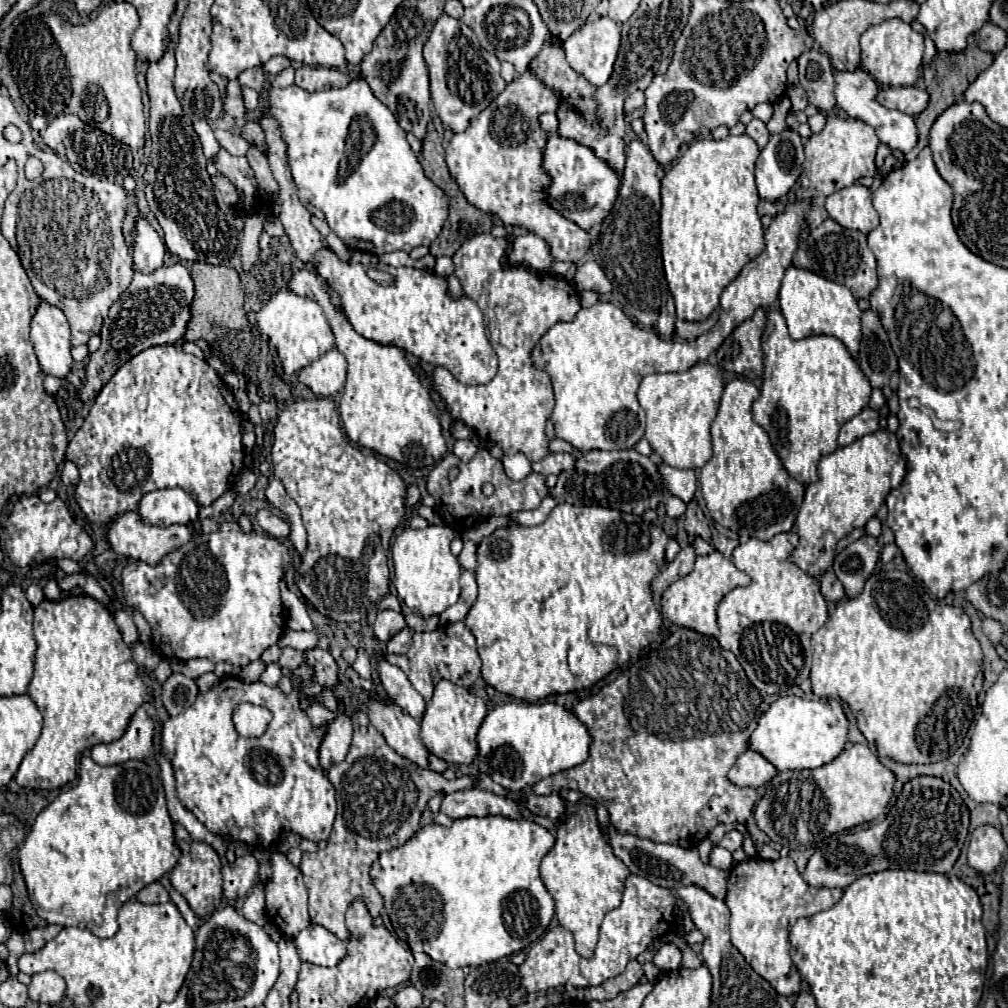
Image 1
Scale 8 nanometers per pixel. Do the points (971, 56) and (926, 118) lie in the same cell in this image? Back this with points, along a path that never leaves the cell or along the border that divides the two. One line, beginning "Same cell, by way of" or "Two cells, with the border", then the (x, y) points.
Same cell, by way of (946, 85)

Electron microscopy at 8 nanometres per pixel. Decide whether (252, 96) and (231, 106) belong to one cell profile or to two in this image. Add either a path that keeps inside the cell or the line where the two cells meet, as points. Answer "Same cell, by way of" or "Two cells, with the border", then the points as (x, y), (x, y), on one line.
Two cells, with the border (241, 86), (241, 98), (243, 99), (245, 107), (249, 110), (250, 114)

